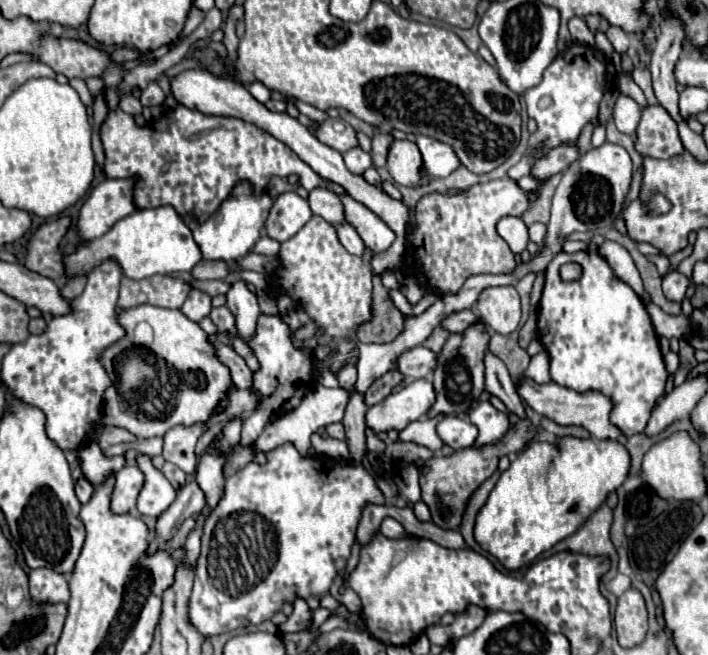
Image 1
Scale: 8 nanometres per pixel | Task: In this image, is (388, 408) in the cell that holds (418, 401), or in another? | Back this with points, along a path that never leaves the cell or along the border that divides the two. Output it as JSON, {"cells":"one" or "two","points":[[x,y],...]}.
{"cells":"one","points":[[403,404]]}

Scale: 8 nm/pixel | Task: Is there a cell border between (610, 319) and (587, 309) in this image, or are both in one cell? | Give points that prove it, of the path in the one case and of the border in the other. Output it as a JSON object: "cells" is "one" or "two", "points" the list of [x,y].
{"cells":"one","points":[[599,317]]}

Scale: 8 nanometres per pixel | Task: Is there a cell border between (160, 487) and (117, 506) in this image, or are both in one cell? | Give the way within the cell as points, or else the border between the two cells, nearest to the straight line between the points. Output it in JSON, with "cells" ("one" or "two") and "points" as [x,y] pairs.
{"cells":"two","points":[[133,463],[137,465],[137,467],[143,472],[144,475],[144,485],[143,488],[140,490],[140,493],[138,494],[136,500],[136,512]]}

